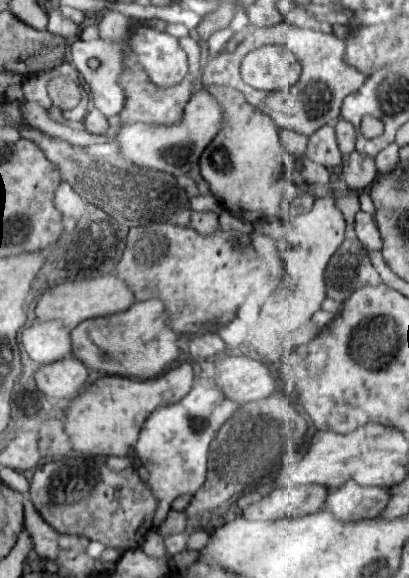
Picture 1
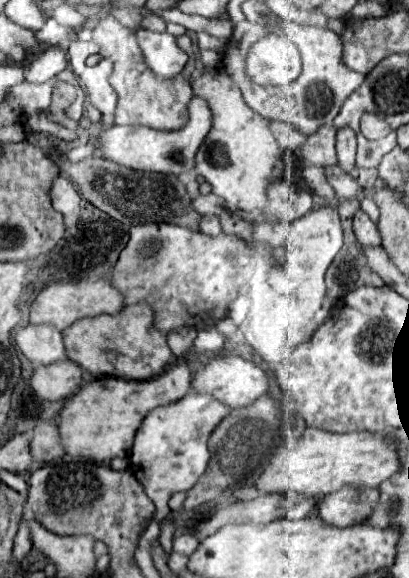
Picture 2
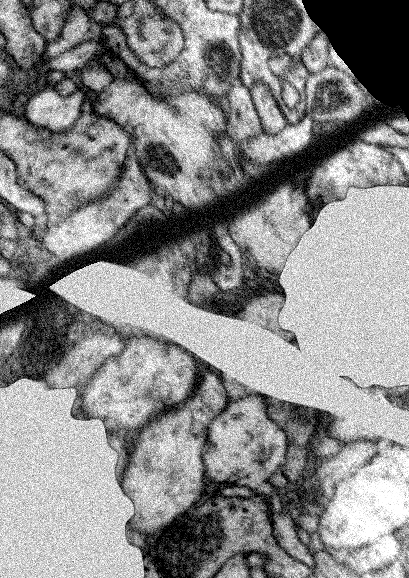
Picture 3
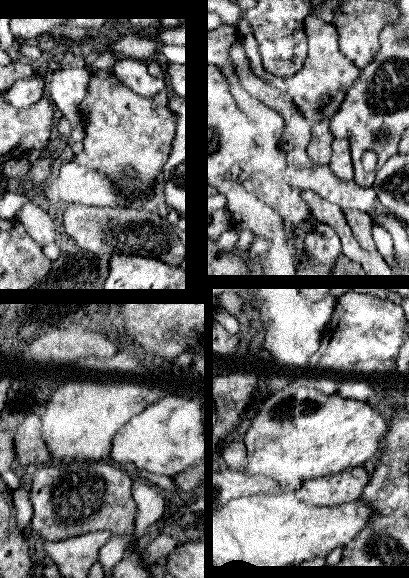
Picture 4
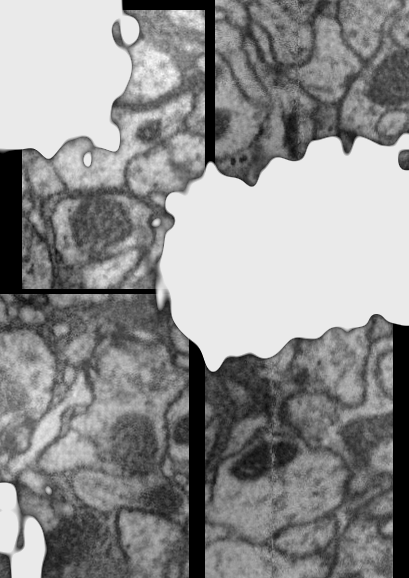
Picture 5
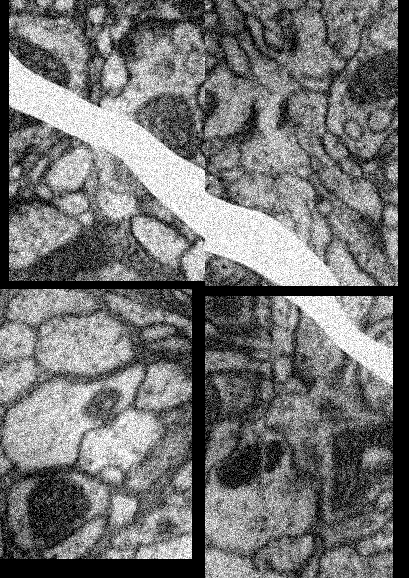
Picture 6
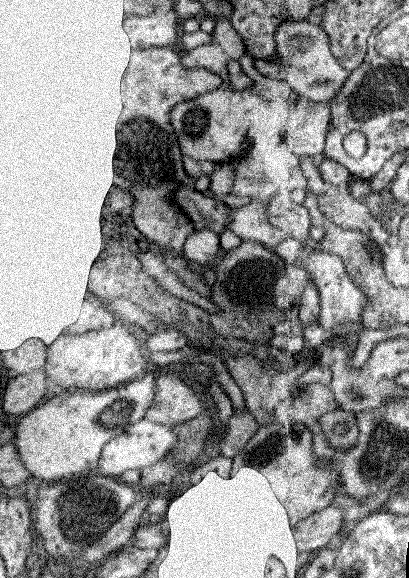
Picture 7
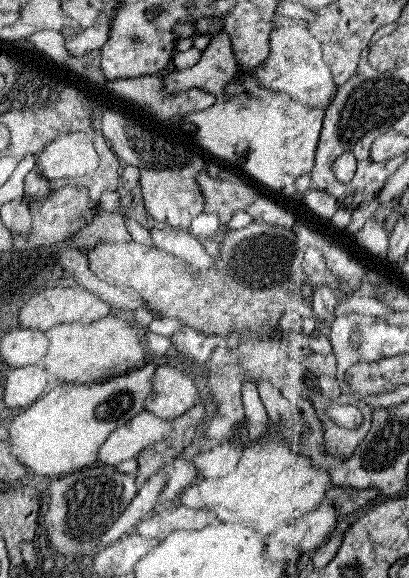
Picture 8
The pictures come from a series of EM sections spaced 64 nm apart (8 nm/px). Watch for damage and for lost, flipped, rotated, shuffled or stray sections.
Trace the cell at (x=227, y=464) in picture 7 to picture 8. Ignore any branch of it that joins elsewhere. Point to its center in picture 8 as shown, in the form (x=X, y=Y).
(x=221, y=461)

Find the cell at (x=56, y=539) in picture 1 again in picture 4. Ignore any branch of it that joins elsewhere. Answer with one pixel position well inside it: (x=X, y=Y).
(x=75, y=557)

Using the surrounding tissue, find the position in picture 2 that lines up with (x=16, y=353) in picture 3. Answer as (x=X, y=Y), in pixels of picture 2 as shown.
(x=36, y=258)

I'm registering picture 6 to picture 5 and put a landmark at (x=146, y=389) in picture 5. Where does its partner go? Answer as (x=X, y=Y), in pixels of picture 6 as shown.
(x=182, y=72)

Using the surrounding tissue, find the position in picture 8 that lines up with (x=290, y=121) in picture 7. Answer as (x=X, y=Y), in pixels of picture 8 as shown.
(x=283, y=135)

